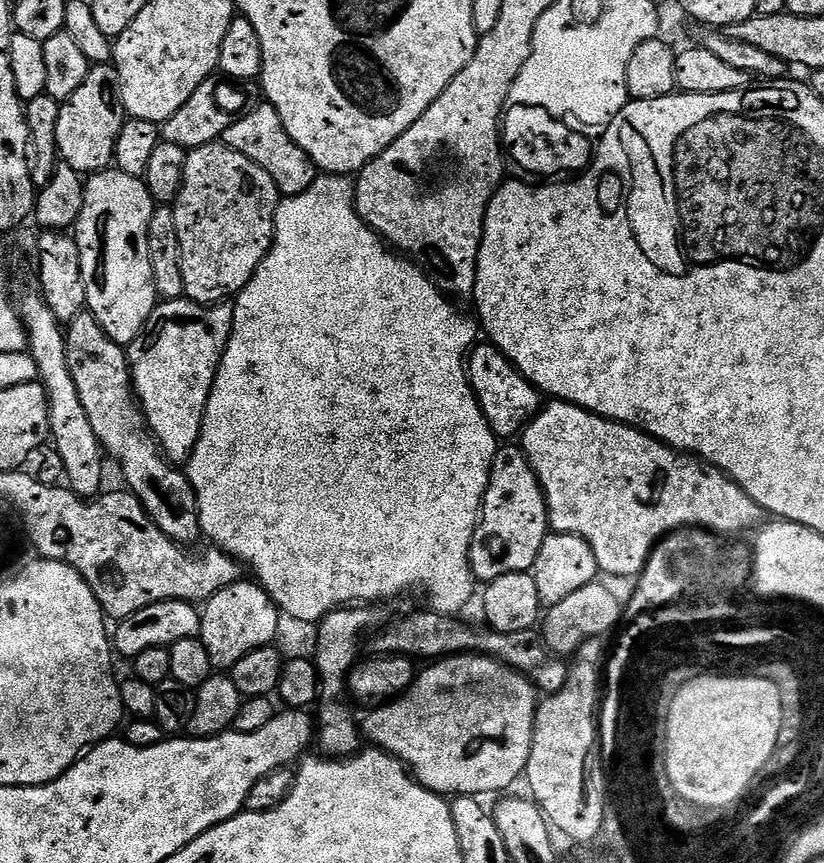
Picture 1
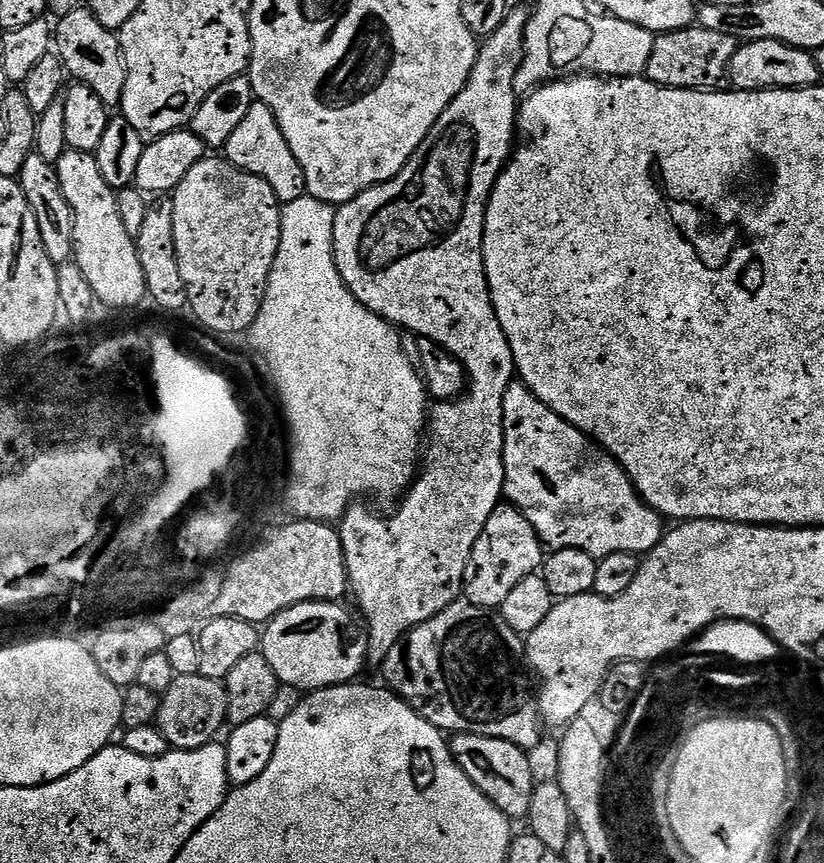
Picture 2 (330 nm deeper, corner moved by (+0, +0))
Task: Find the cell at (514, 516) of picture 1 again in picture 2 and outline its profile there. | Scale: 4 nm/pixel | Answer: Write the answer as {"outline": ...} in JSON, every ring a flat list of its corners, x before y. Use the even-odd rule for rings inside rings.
{"outline":[[501,502,494,512,490,514,482,534,478,534,478,542,474,542,470,562,466,562,463,599,479,608,499,609,500,604,506,602,510,590,514,590,514,586,518,586,518,582,522,582,522,578,535,576,541,571,545,559,546,549,541,544,534,526,530,526,530,522,526,522,524,515,515,506,507,502]]}

